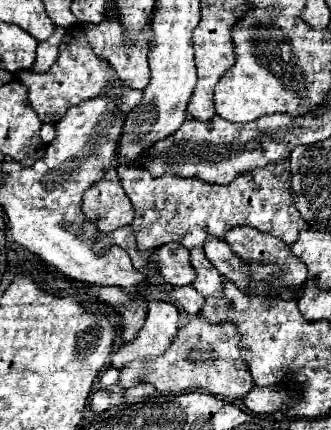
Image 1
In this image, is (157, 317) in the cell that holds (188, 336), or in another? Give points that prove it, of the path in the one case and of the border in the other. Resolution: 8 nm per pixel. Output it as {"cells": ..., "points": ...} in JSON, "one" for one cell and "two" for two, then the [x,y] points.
{"cells":"two","points":[[120,371],[126,364],[134,360],[152,359],[164,354],[172,340],[176,337],[179,328]]}

